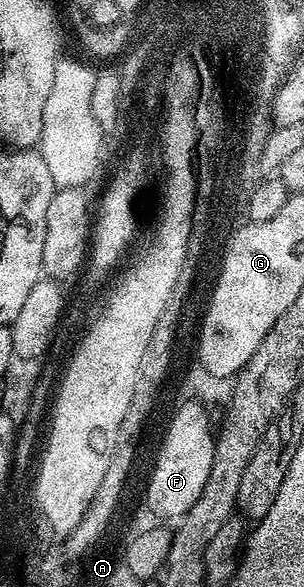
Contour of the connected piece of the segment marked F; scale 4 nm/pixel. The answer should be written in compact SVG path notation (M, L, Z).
M185 405L173 421L149 491L149 503L163 521L183 517L184 510L201 497L214 462L214 443L215 437L207 437L203 411L197 405Z

